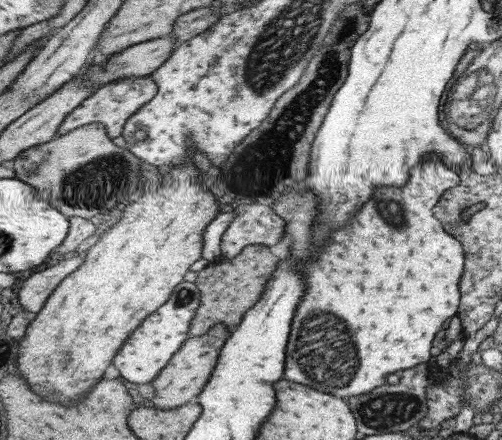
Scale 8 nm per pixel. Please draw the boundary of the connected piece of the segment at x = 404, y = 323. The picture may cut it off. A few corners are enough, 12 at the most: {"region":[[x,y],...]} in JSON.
{"region":[[426,161],[337,231],[319,197],[270,201],[307,293],[284,380],[344,399],[430,365],[463,249]]}

